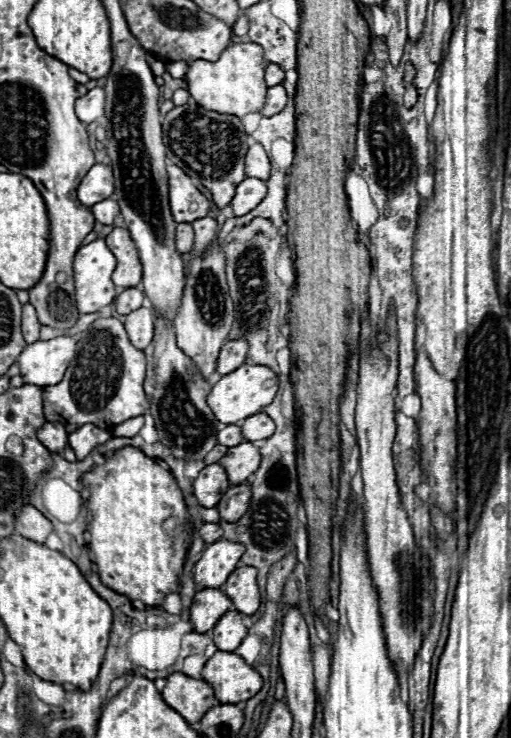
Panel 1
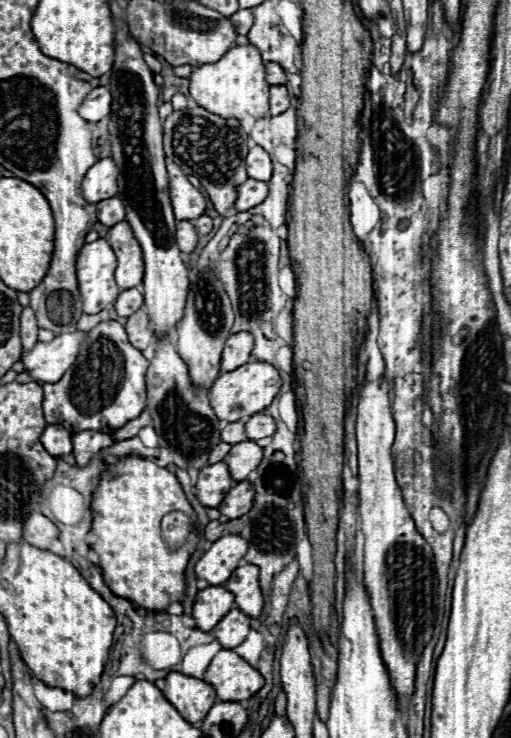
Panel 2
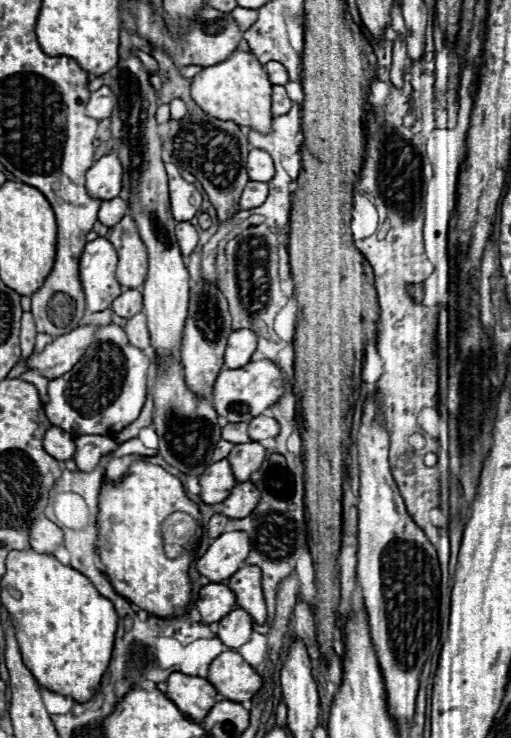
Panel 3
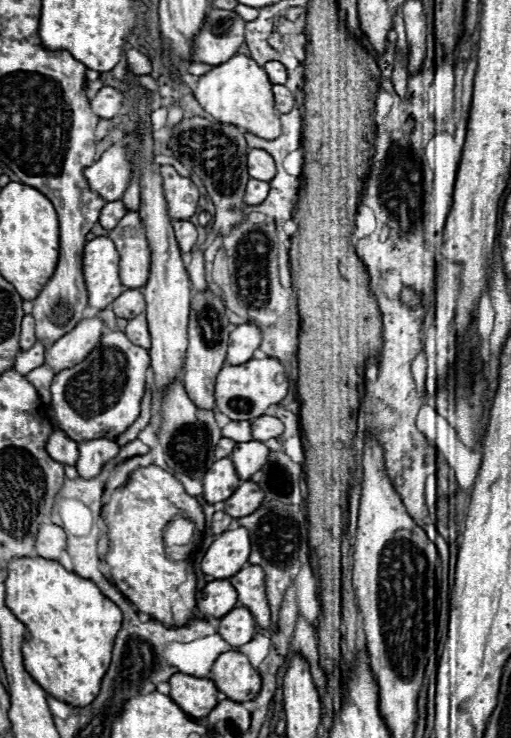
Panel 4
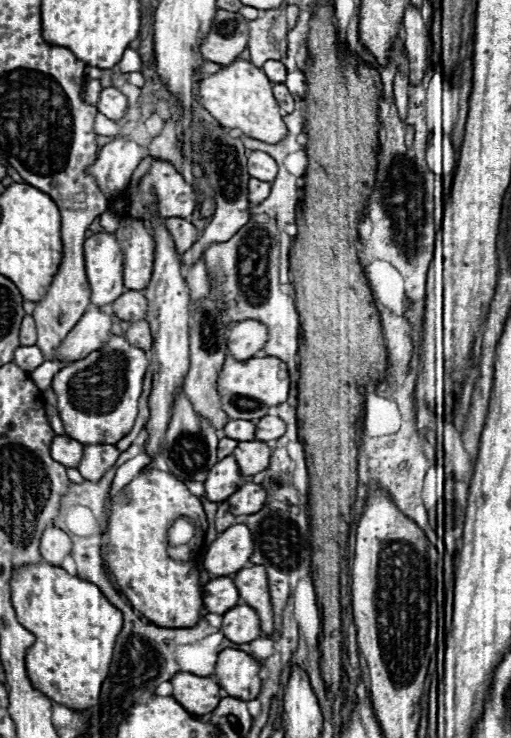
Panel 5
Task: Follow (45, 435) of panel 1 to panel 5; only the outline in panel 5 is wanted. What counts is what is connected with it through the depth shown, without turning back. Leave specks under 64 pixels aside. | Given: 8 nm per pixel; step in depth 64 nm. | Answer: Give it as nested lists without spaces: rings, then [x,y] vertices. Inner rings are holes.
[[[62,434],[62,436],[54,436],[50,444],[50,454],[56,462],[64,464],[66,468],[76,468],[76,464],[80,464],[82,460],[82,448],[84,446],[80,442]]]

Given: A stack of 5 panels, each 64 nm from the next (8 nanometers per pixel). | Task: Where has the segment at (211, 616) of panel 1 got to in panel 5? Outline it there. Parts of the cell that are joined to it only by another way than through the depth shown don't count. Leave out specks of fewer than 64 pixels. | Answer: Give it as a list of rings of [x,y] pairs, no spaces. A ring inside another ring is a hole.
[[[216,578],[210,580],[204,588],[202,588],[202,600],[204,600],[204,608],[208,612],[214,614],[224,614],[228,610],[232,610],[238,604],[238,590],[232,584],[230,578]]]

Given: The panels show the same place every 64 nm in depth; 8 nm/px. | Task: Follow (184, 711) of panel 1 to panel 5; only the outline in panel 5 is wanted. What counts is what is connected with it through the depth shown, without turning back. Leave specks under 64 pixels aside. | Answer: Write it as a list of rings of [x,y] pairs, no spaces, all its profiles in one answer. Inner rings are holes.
[[[178,672],[170,682],[174,686],[174,700],[190,714],[210,714],[212,708],[216,708],[216,704],[220,702],[220,686],[214,678]]]

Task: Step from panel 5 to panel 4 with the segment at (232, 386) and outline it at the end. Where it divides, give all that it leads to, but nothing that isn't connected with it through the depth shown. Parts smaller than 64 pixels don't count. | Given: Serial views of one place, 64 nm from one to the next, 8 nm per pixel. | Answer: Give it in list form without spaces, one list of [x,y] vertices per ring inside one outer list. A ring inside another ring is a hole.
[[[274,358],[250,360],[242,366],[224,366],[216,378],[216,406],[230,420],[254,420],[264,414],[266,408],[284,400],[288,392],[288,378],[284,366]]]

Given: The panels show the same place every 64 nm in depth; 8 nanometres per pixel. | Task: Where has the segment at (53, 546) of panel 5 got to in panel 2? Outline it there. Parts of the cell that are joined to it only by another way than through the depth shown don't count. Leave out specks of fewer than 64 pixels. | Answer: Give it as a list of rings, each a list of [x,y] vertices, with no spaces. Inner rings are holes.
[[[30,512],[24,518],[22,538],[24,538],[24,542],[28,542],[28,544],[32,544],[36,548],[48,550],[50,540],[58,538],[58,528],[46,516],[42,516],[40,512]]]

